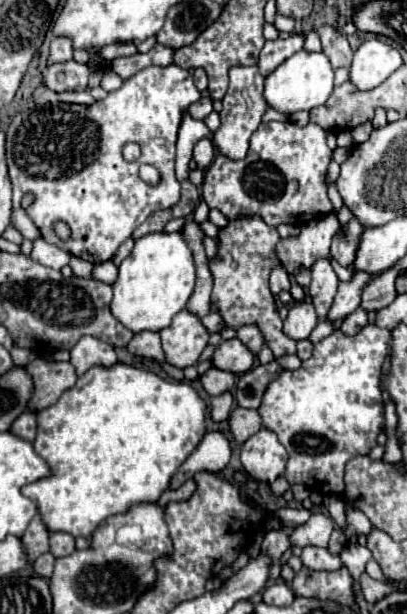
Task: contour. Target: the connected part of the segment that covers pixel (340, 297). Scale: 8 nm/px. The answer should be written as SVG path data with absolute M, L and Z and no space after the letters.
M355 271L351 281L339 283L337 297L327 317L335 321L335 319L345 319L349 313L353 313L361 305L361 293L369 281L371 281L371 275L367 271Z

